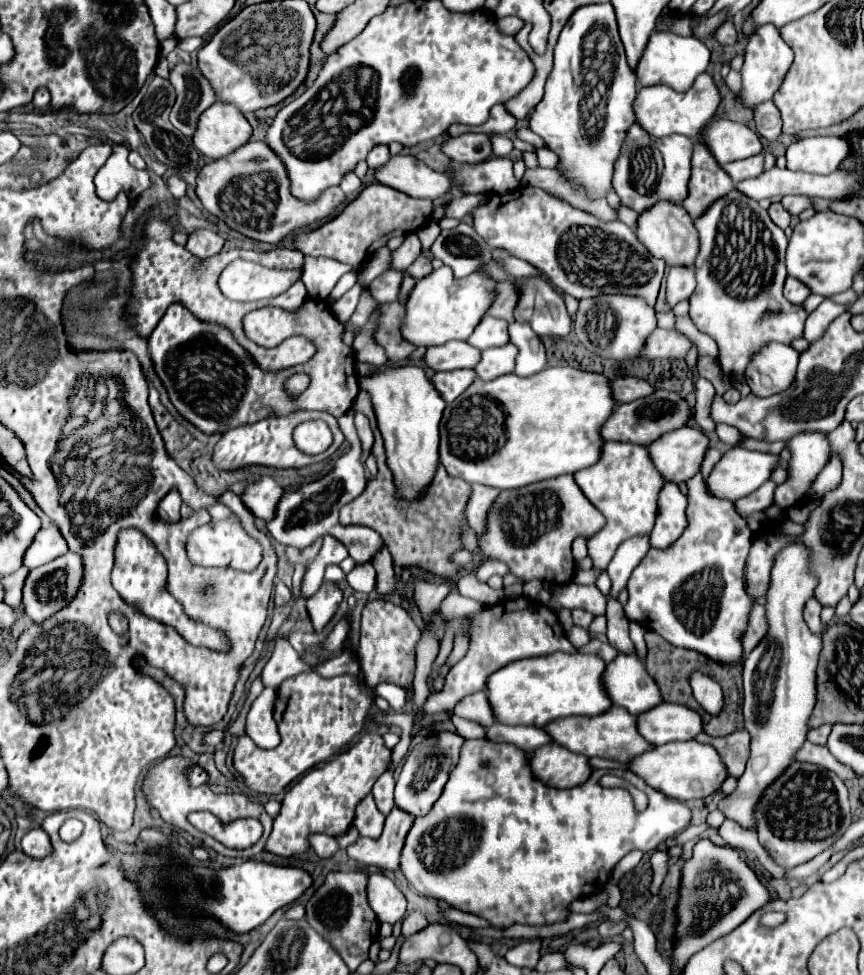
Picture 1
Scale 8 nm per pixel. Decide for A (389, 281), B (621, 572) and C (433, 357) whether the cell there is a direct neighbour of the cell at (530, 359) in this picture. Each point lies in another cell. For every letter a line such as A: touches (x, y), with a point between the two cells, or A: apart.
A: apart
B: apart
C: apart

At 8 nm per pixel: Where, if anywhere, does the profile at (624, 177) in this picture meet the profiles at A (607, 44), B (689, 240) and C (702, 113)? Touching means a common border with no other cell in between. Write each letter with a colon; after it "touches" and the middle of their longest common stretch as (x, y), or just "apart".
A: touches (619, 155)
B: touches (658, 203)
C: touches (664, 136)

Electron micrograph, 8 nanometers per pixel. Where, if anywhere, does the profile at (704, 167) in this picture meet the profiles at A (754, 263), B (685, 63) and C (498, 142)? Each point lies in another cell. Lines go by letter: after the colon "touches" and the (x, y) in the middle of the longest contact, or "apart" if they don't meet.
A: touches (714, 204)
B: apart
C: apart

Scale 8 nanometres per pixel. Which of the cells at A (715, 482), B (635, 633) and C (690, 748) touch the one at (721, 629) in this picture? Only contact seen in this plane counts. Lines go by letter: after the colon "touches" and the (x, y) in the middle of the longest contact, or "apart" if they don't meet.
A: touches (714, 496)
B: touches (639, 624)
C: apart

